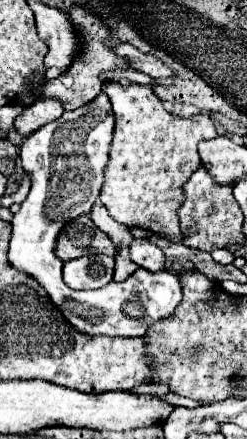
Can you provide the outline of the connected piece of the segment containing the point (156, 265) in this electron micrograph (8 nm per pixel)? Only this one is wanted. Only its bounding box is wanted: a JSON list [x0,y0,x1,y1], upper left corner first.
[131,239,171,273]

